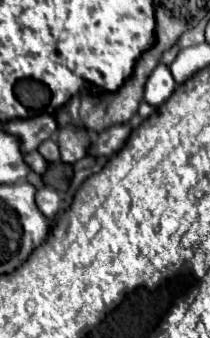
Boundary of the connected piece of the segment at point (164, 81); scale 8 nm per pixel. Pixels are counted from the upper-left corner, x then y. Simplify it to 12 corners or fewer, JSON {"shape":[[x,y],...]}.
{"shape":[[160,63],[148,77],[144,101],[164,103],[174,91],[170,69]]}

